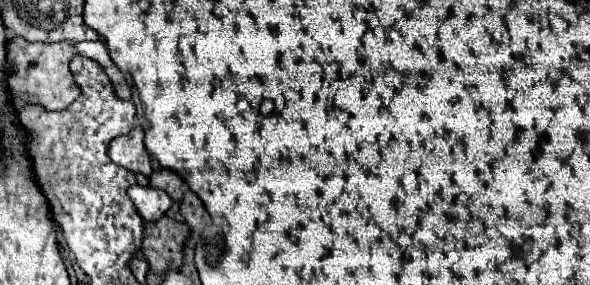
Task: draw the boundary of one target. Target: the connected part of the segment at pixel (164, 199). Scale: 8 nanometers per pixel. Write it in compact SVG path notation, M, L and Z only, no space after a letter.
M133 185L127 191L129 199L133 201L137 213L145 219L145 221L157 221L159 217L163 217L167 213L167 209L171 207L171 199L169 195L165 195L165 191L157 191L151 185L149 187L141 187L141 185Z

